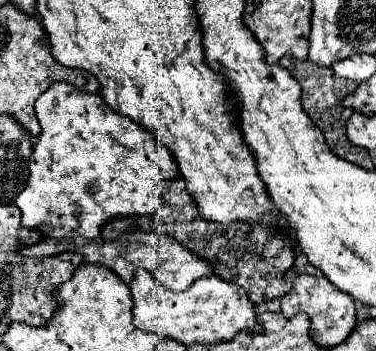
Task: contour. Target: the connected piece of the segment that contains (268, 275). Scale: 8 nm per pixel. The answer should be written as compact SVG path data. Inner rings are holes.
M178 176L170 182L164 182L162 188L162 208L156 210L150 216L126 216L126 218L114 218L102 228L104 240L114 240L116 236L122 236L124 232L158 232L174 238L178 244L186 246L194 256L206 260L212 264L212 270L216 276L220 276L226 282L234 282L240 288L246 290L248 300L252 304L262 304L274 298L284 296L290 290L290 284L286 284L284 276L294 264L294 250L292 244L284 234L278 236L276 230L272 230L266 224L210 224L198 216L196 204L192 202L188 190L184 188L184 180Z

